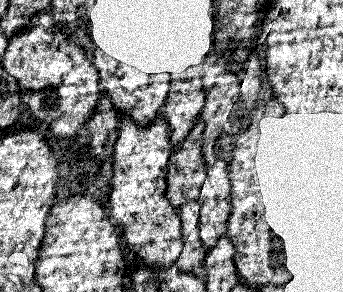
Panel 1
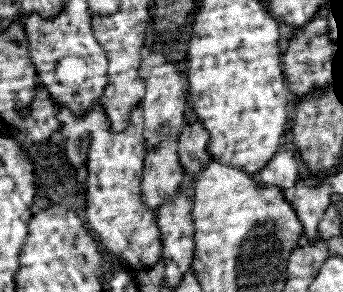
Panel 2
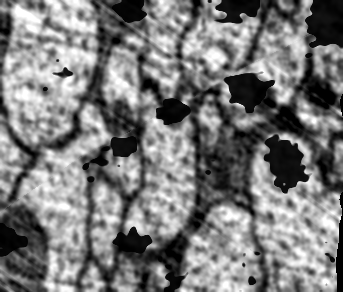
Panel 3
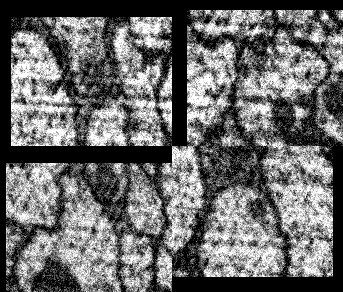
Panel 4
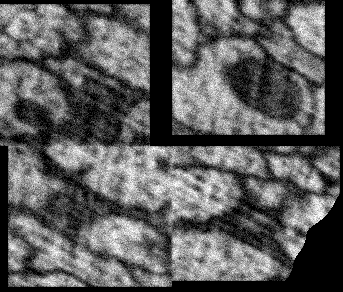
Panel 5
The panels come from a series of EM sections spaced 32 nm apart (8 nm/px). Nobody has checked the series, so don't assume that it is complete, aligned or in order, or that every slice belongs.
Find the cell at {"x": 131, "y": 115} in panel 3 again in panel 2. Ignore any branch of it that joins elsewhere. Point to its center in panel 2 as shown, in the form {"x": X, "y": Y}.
{"x": 164, "y": 104}

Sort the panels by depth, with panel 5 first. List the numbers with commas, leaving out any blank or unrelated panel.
5, 4, 1, 2, 3

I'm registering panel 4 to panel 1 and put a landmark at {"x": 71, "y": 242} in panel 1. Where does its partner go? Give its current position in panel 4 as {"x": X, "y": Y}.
{"x": 248, "y": 228}

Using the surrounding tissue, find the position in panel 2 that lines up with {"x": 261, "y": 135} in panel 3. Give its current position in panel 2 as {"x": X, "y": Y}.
{"x": 24, "y": 137}

